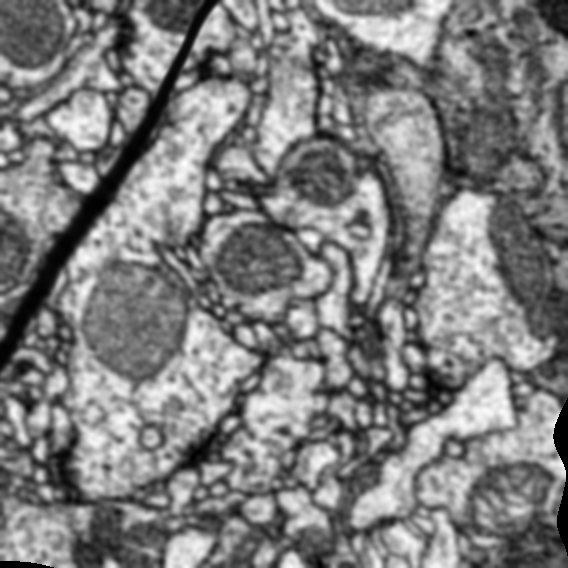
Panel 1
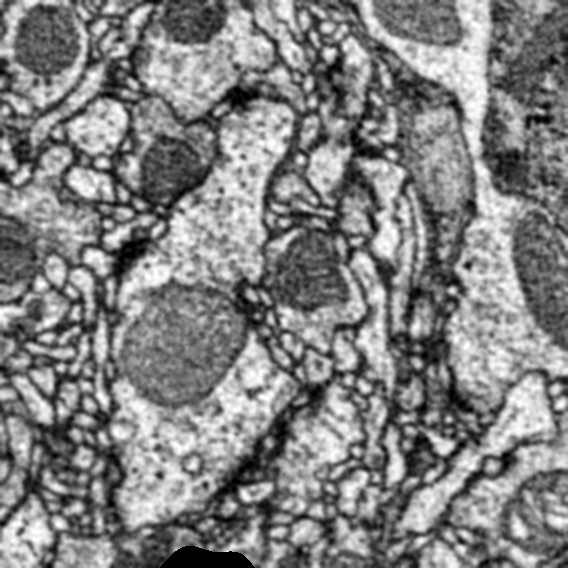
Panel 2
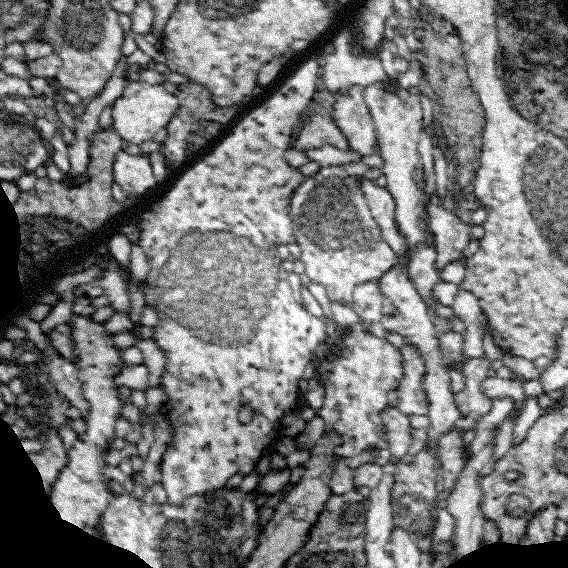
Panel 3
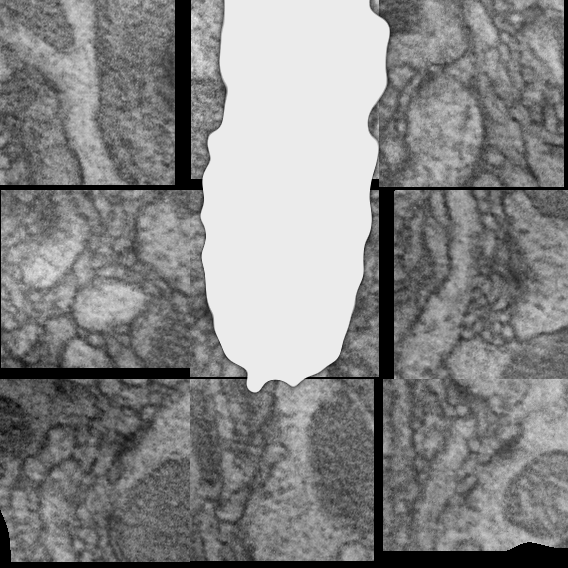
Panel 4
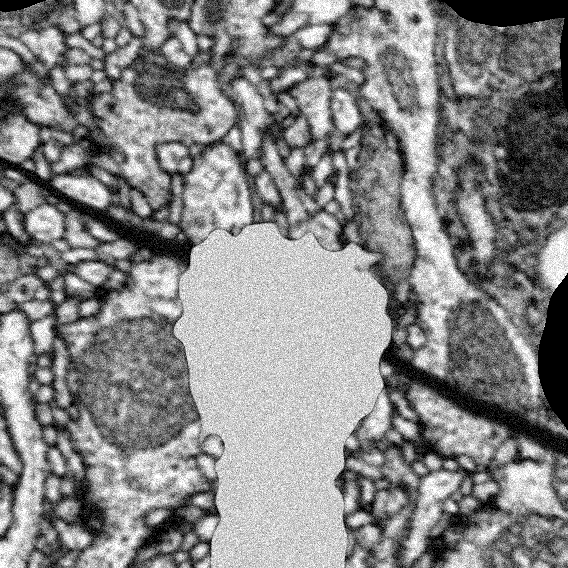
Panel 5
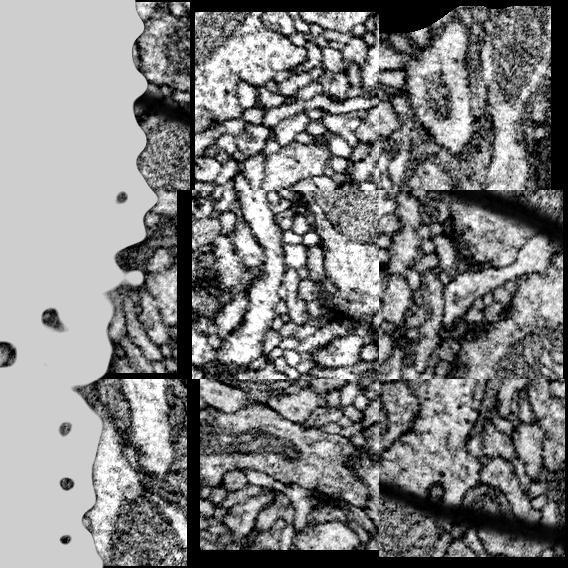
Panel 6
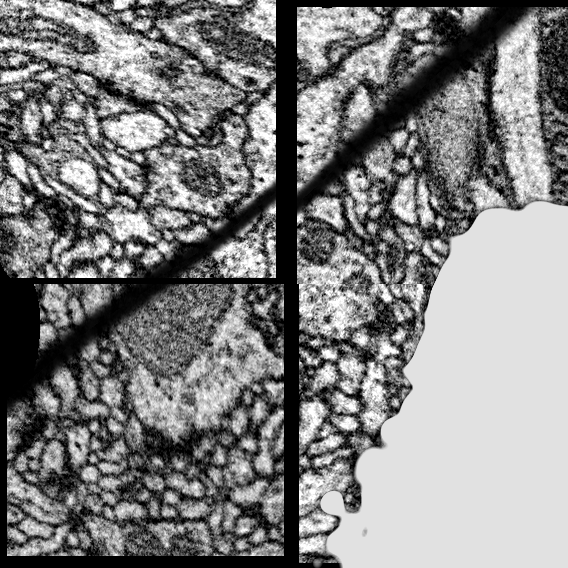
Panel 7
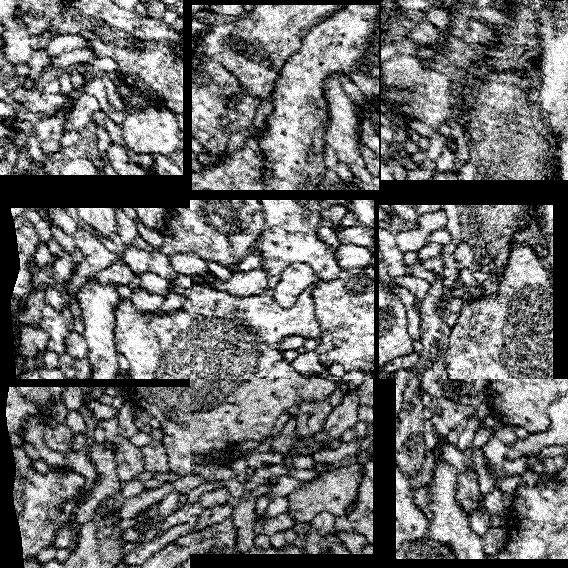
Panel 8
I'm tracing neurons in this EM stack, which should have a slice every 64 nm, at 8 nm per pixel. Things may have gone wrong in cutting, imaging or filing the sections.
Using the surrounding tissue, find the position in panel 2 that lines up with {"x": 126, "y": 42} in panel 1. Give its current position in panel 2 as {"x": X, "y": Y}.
{"x": 141, "y": 54}

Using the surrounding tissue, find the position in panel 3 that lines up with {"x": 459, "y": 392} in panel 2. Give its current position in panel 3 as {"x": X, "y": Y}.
{"x": 503, "y": 337}

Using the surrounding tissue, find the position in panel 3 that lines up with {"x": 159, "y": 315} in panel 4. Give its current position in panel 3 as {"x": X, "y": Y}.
{"x": 193, "y": 118}

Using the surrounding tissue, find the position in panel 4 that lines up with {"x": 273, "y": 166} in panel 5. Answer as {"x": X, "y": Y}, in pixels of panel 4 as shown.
{"x": 509, "y": 97}

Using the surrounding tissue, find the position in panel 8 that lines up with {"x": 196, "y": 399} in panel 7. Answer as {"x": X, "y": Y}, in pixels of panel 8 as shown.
{"x": 231, "y": 427}

